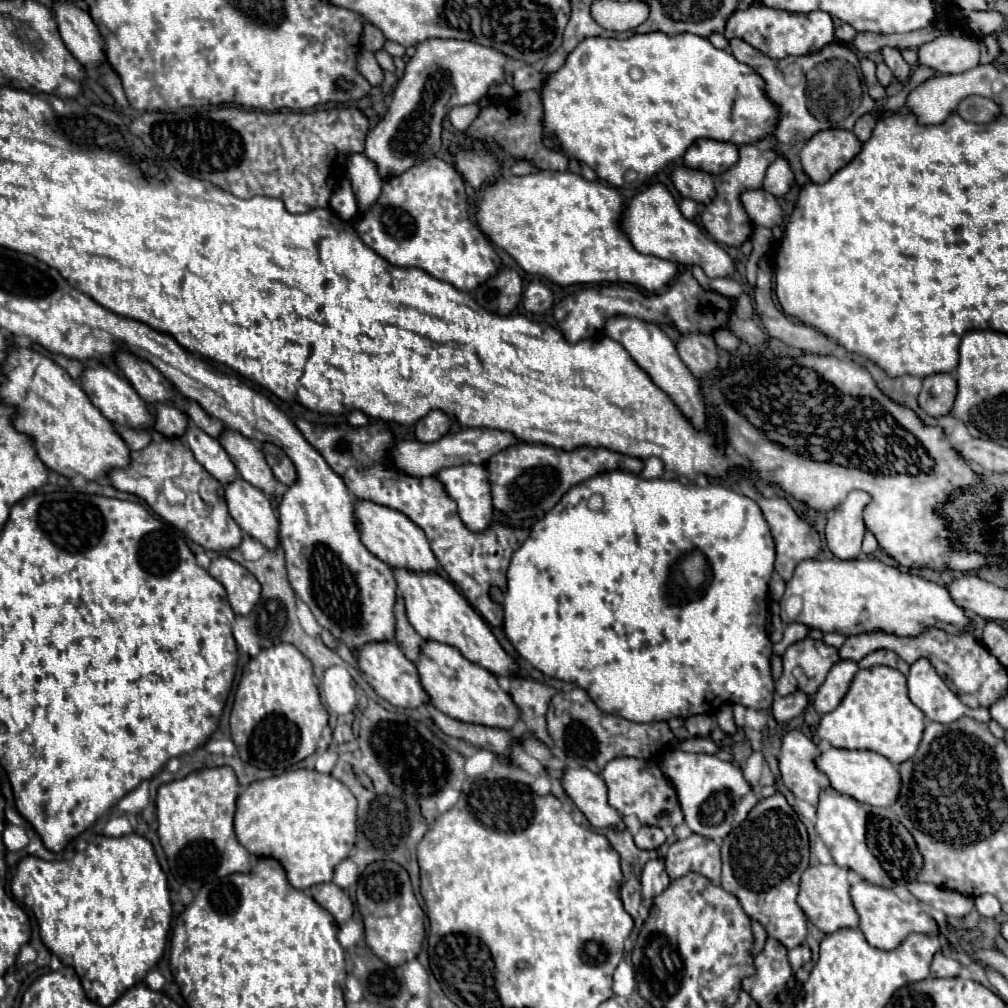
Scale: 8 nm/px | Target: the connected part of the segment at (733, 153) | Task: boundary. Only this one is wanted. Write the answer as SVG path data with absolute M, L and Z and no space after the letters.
M699 139L695 141L685 157L683 163L693 169L709 171L709 173L723 173L739 161L739 149L735 143L713 141L713 139Z

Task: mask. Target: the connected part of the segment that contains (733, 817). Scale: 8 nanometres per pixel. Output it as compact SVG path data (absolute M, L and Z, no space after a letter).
M675 749L659 761L659 767L663 767L663 773L671 779L671 783L675 783L675 789L679 791L685 823L693 829L693 833L705 839L725 839L747 819L749 811L761 801L759 793L743 777L741 769L735 763L721 761L715 755L695 755Z

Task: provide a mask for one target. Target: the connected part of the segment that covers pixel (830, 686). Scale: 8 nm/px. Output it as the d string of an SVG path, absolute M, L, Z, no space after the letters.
M839 661L831 667L827 679L823 681L823 685L813 695L813 707L817 709L819 715L833 711L839 705L839 701L843 699L843 695L849 689L857 669L859 667L855 661Z

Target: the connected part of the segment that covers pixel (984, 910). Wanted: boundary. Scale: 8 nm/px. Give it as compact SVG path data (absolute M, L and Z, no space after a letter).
M979 895L979 897L975 897L975 909L983 917L997 917L997 915L1001 915L1001 903L993 895Z

